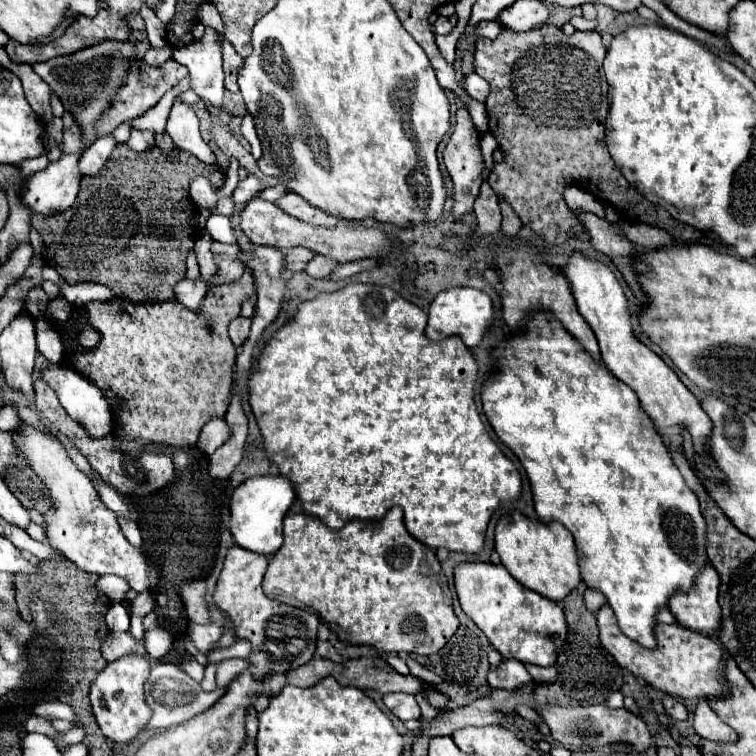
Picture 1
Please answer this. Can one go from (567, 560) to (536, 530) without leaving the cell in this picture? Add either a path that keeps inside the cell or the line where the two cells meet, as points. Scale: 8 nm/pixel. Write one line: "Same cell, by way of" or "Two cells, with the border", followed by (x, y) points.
Same cell, by way of (548, 544)

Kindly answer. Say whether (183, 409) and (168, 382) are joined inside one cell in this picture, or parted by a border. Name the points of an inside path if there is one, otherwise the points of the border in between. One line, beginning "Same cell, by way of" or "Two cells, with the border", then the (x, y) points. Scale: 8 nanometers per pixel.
Same cell, by way of (173, 391)

